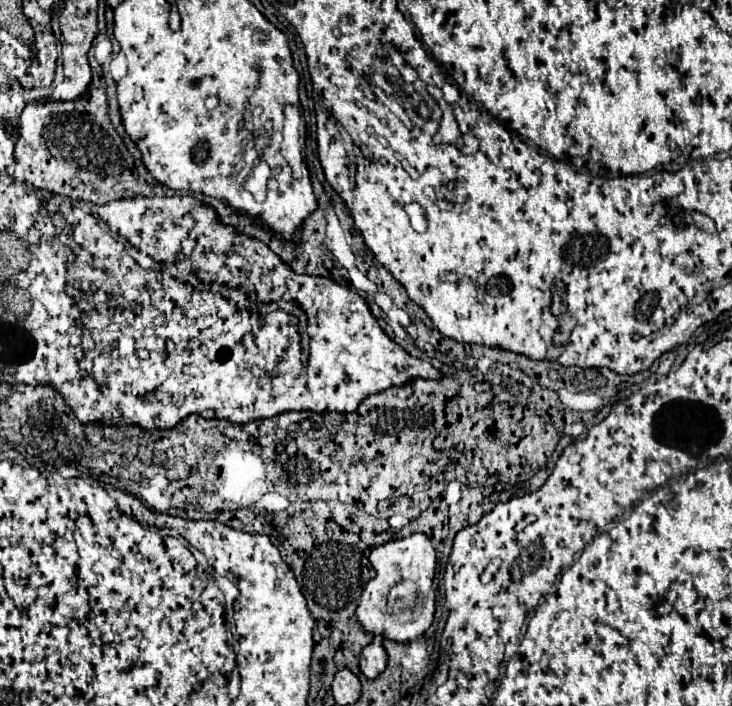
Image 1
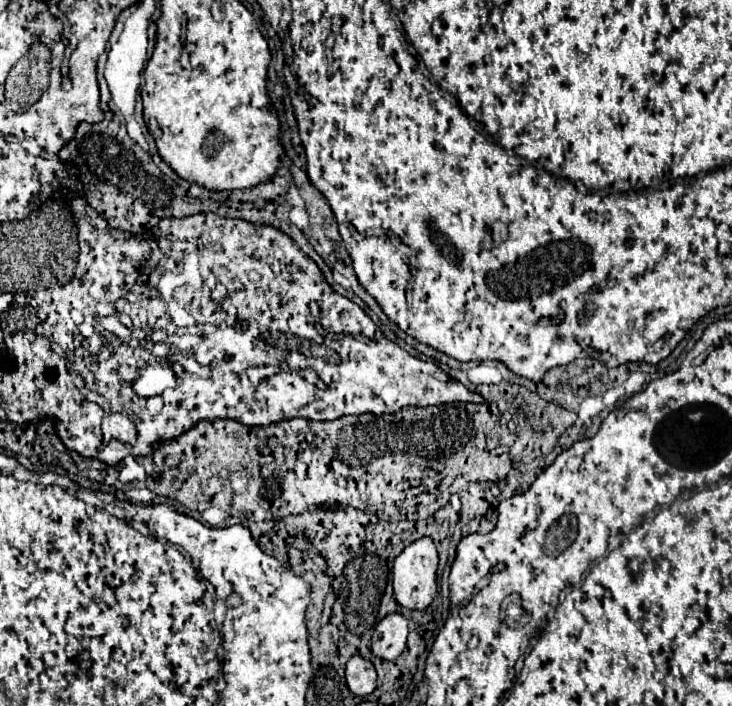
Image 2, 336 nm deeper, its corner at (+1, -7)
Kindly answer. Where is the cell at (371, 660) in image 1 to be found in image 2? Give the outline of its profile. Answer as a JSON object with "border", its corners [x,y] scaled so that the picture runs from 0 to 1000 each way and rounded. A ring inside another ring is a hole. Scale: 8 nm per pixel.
{"border":[[[536,870],[519,878],[508,895],[508,926],[519,935],[541,935],[555,918],[557,878],[549,870]]]}

